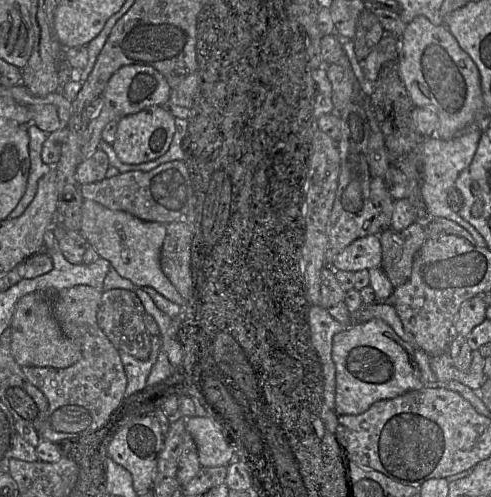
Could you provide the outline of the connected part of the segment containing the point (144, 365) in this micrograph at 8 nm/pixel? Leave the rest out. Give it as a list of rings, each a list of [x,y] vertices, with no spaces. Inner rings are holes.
[[[151,336],[151,353],[147,360],[138,360],[124,352],[118,352],[127,377],[125,398],[146,387],[147,378],[156,364],[162,346],[162,338]]]

